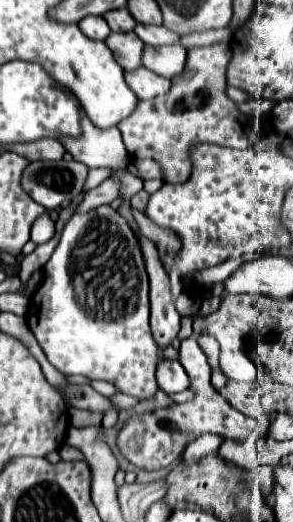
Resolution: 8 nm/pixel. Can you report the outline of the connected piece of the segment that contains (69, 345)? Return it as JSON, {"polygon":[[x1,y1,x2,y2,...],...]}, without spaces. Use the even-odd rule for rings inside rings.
{"polygon":[[102,205,102,207,96,207,96,211,92,211,92,213,72,215,72,219,66,223,66,227,62,231,58,247,54,249,50,261,44,265,44,271,46,271,46,279,44,279,40,289,30,299,30,309,28,309,26,321,28,321,30,331,38,339,46,359,64,375,84,375,88,379,102,379,102,381,112,383,120,393,126,393,126,395,132,395,132,397,138,397,138,399,154,397,154,393,158,391,156,379,154,379,154,371,156,371,156,363,160,359,160,353,158,353,158,345,156,345,156,341,152,337,150,321,148,321,150,319,148,275,144,271,144,259,140,257,140,245,136,243,136,235,132,235,132,229,128,227,128,223,124,223,124,219,120,219,120,213,116,209,112,209,110,205]]}

